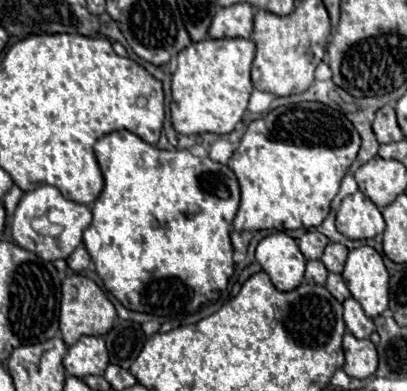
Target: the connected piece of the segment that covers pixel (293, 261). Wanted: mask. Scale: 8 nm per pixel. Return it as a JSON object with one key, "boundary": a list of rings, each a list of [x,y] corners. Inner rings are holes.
{"boundary":[[[282,231],[272,233],[258,243],[256,259],[280,291],[292,291],[304,279],[306,257],[298,243]]]}

